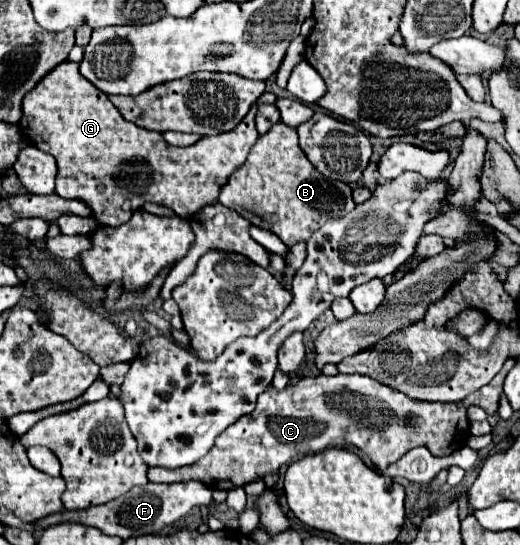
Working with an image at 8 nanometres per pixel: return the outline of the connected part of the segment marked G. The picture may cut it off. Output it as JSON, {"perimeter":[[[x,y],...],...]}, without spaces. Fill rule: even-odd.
{"perimeter":[[[66,60],[26,94],[22,102],[24,116],[18,126],[36,148],[56,158],[58,174],[54,192],[62,198],[76,198],[90,204],[94,218],[114,228],[128,222],[132,212],[140,210],[146,202],[162,204],[180,218],[188,218],[200,208],[214,204],[220,186],[246,162],[250,148],[258,140],[254,126],[256,106],[274,100],[276,96],[270,92],[262,94],[244,120],[230,132],[200,138],[186,148],[166,146],[160,150],[156,144],[164,142],[162,134],[142,130],[134,122],[124,120],[108,96],[82,78],[78,64]]]}

